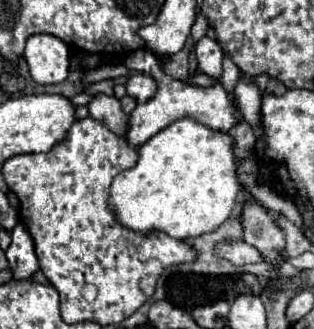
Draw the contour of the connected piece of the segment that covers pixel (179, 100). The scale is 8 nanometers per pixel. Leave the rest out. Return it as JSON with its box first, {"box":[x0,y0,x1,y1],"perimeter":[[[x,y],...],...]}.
{"box":[125,50,241,148],"perimeter":[[[137,50],[125,58],[125,66],[129,70],[149,70],[149,74],[157,82],[157,94],[151,100],[147,100],[145,104],[137,104],[137,108],[129,114],[129,128],[127,128],[125,138],[131,148],[141,146],[151,136],[155,136],[159,130],[167,128],[171,122],[175,122],[179,118],[195,118],[197,122],[203,122],[205,126],[211,126],[213,130],[219,130],[219,132],[227,132],[229,128],[233,128],[241,120],[239,108],[235,108],[231,104],[231,100],[227,98],[227,92],[223,90],[221,84],[211,86],[211,88],[185,84],[181,80],[167,76],[153,58],[155,56],[147,50]]]}

